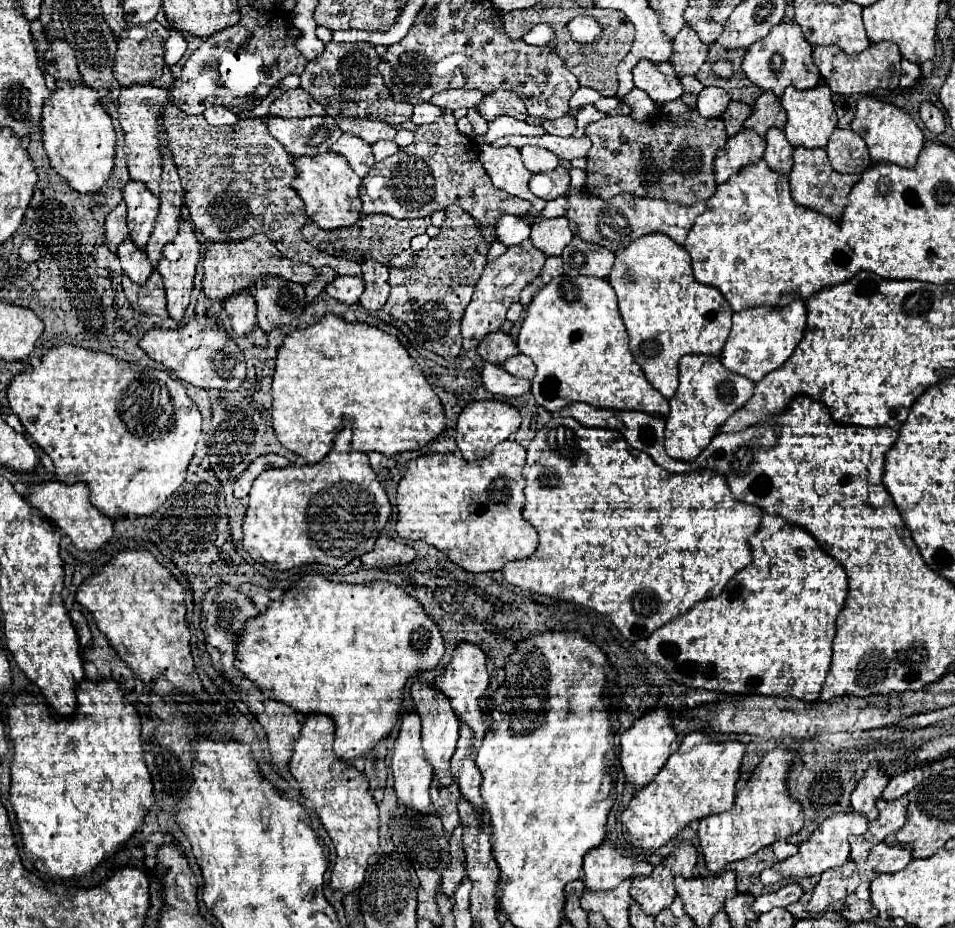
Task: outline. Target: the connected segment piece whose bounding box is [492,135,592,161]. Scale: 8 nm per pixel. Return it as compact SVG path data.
M508 135L502 139L492 141L496 147L522 147L522 145L534 145L534 147L546 147L548 151L555 153L560 160L571 161L576 157L586 157L590 149L590 139L584 135L580 139L576 137L559 137L556 135L542 135L542 137L520 137L520 135Z

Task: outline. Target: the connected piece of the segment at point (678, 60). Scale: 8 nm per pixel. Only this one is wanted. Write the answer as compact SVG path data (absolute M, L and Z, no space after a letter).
M684 27L674 39L674 51L672 51L670 65L674 67L678 77L696 75L702 63L706 61L706 55L708 55L708 45L704 45L698 39L694 29Z

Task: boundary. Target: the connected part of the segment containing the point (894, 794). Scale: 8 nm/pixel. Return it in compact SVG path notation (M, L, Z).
M922 767L908 769L908 771L904 771L904 773L900 773L900 775L894 775L894 777L890 779L890 783L886 785L882 797L888 799L888 801L898 799L898 797L902 797L904 793L912 791L916 785L920 785L920 781L922 781Z

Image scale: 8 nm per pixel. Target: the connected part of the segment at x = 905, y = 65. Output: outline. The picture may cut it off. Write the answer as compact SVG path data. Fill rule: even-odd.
M902 59L902 79L900 79L900 89L912 87L920 79L920 65Z

